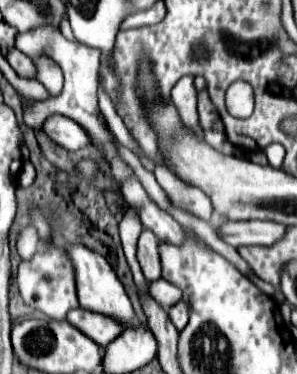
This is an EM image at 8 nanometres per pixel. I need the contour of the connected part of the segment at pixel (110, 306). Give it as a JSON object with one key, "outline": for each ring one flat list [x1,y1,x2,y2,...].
{"outline":[[68,244,68,254,70,260,74,264,74,272,76,272,76,288,78,288,78,300,80,306,84,310,96,312,96,314,104,314,116,322,120,322,124,328,132,328,134,326,134,310,130,304,130,298,124,292,124,286,120,284,118,276,114,274,112,266,108,264,106,258,102,258,100,254,88,250,86,246,72,246]]}

